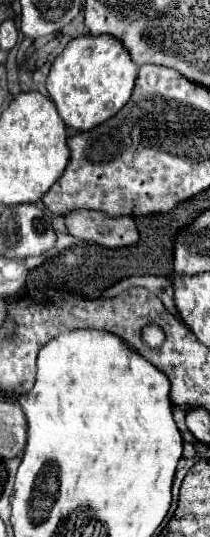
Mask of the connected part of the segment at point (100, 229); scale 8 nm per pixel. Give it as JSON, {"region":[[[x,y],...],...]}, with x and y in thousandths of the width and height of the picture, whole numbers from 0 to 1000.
{"region":[[[381,391],[324,399],[305,410],[343,439],[410,451],[457,451],[505,462],[581,462],[648,454],[667,447],[657,425],[638,410],[610,402],[524,406],[524,402],[486,402],[486,395]]]}

